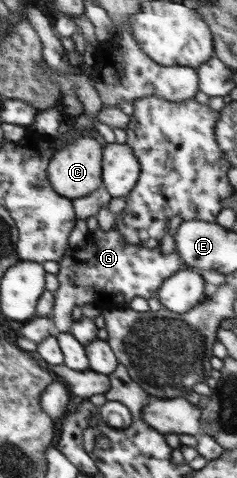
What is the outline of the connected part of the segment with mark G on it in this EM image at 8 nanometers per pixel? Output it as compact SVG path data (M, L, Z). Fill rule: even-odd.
M97 227L95 231L86 235L82 246L71 248L68 254L57 260L59 269L55 276L59 285L53 292L53 311L50 316L54 324L54 332L69 332L69 327L73 323L70 312L76 302L82 298L78 294L80 286L88 286L109 304L126 306L134 296L145 299L154 296L162 282L177 270L196 270L187 266L187 263L180 263L180 260L182 258L175 250L164 254L158 246L154 248L136 246L127 242L122 233L114 228L106 231Z

